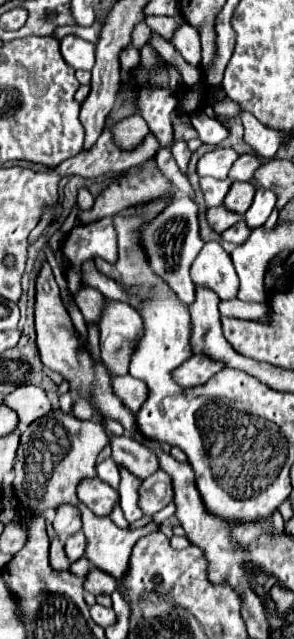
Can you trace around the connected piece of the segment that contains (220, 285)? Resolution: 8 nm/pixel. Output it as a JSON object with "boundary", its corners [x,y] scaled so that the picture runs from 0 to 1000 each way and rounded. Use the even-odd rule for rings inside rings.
{"boundary":[[[707,377],[653,415],[653,437],[667,446],[714,449],[748,462],[755,471],[803,468],[810,430],[782,399],[748,387],[741,377]]]}

